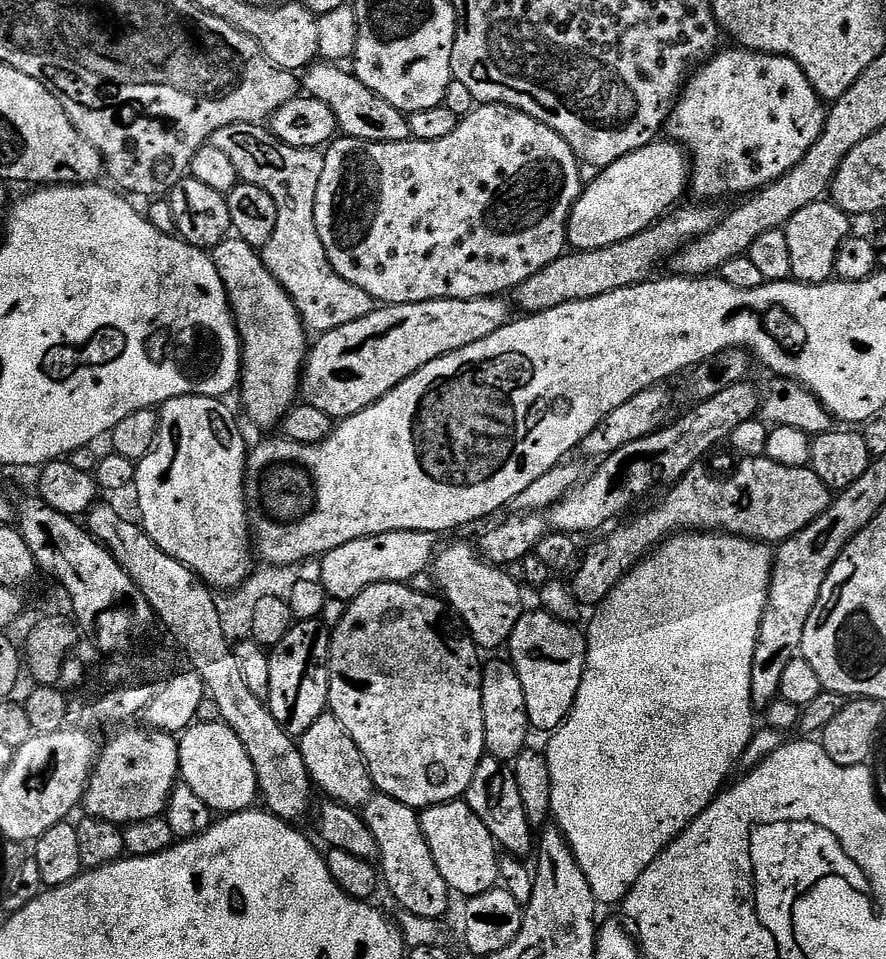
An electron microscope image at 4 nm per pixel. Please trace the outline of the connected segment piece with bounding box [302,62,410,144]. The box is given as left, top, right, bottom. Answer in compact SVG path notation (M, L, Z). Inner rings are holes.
M317 62L307 69L302 76L302 88L309 96L318 102L324 102L334 112L337 129L343 135L351 136L354 140L378 142L402 142L410 137L410 126L405 113L399 112L386 98L374 94L365 84L344 66L332 62Z

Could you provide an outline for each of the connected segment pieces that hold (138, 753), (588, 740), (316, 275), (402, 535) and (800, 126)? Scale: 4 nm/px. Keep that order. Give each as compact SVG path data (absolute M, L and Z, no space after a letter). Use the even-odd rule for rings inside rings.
M128 726L99 749L82 808L91 819L127 826L164 816L180 775L180 745L175 735Z
M694 531L670 536L659 548L635 564L593 611L596 613L586 627L588 657L584 659L582 682L578 686L570 714L547 737L546 755L550 772L551 819L566 838L582 874L586 874L586 882L590 882L590 890L597 905L619 905L623 901L634 882L638 882L640 875L656 861L660 853L684 833L696 817L707 810L725 787L724 779L728 771L743 757L754 731L750 670L762 614L768 601L773 559L769 545L744 540L741 536Z
M227 122L212 136L210 141L218 150L222 150L234 162L234 170L238 170L240 180L246 184L256 184L268 191L274 200L280 200L277 220L280 228L274 227L273 236L262 249L264 264L274 274L274 278L286 290L300 312L300 321L309 333L329 332L338 326L346 326L346 322L358 322L358 318L366 318L366 314L376 311L378 304L366 290L354 286L354 282L346 282L330 266L330 258L318 238L318 226L314 218L316 201L312 192L318 194L318 182L322 178L324 157L319 151L310 148L286 146L264 124L229 124ZM304 176L304 184L268 184L268 180L300 180Z
M391 532L358 538L330 550L319 561L318 579L329 597L350 602L362 590L375 584L403 584L421 575L433 563L438 551L437 537L431 532Z
M732 46L729 52L719 52L717 51L704 64L709 63L696 77L693 75L683 85L678 103L666 121L667 139L679 144L690 157L690 192L691 195L696 195L700 199L697 201L700 202L716 202L719 196L736 196L739 192L751 194L759 189L768 187L768 185L774 183L778 178L785 176L803 158L806 150L810 150L810 146L814 146L814 142L820 137L824 129L824 118L826 115L825 105L814 90L814 86L810 86L810 82L806 78L804 71L793 60L789 59L788 56L771 56L765 52L749 52L739 46Z

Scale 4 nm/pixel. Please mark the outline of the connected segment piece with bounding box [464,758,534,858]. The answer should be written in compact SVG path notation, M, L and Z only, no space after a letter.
M486 758L480 762L465 792L464 800L505 853L524 858L533 851L532 825L526 818L525 807L522 806L522 798L519 797L518 786L514 783L512 773L501 761Z

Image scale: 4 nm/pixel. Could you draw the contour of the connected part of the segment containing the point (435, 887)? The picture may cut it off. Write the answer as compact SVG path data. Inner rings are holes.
M374 794L365 802L362 815L370 834L374 834L383 883L384 880L388 883L388 892L401 904L400 908L418 918L444 918L448 912L450 889L434 862L434 854L430 854L417 809L389 796Z

